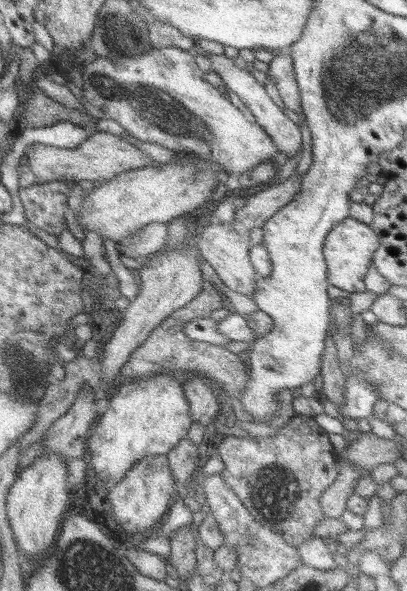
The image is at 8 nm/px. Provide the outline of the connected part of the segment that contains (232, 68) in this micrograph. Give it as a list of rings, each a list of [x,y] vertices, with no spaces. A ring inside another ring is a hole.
[[[210,54],[207,56],[211,71],[217,73],[222,81],[221,87],[226,87],[227,91],[234,93],[241,103],[249,110],[251,117],[255,119],[255,123],[268,135],[268,138],[275,144],[275,147],[285,155],[286,159],[293,155],[299,155],[301,147],[300,127],[293,121],[287,119],[284,111],[279,109],[273,101],[267,96],[263,90],[263,84],[258,83],[247,69],[241,69],[232,60],[227,58],[224,54]]]

